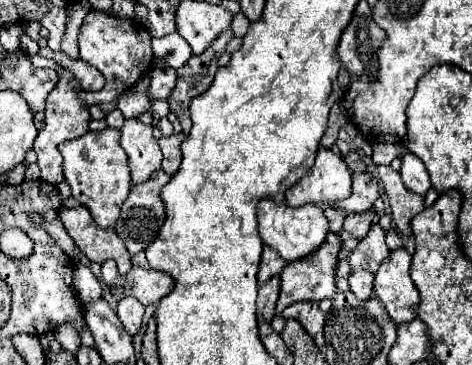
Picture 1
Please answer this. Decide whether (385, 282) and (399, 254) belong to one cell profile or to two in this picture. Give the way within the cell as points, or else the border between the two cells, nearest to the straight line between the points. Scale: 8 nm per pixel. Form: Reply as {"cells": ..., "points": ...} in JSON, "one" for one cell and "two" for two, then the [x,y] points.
{"cells":"one","points":[[396,272]]}

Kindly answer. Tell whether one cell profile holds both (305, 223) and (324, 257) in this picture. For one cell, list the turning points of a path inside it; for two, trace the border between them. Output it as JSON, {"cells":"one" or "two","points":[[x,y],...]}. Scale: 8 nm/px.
{"cells":"two","points":[[287,263],[309,257],[320,248],[329,232]]}

